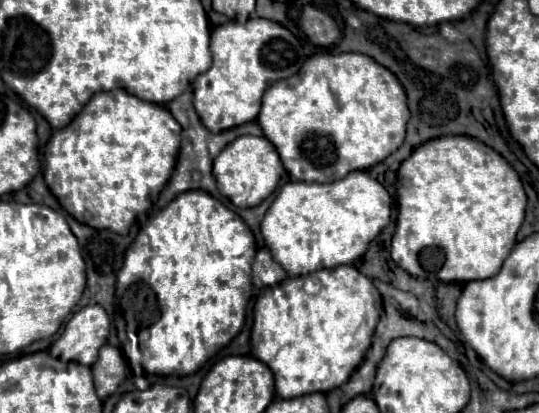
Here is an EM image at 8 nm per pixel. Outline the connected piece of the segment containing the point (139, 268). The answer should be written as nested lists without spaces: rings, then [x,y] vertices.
[[[186,191],[159,212],[149,218],[128,247],[116,279],[116,301],[126,319],[132,348],[127,358],[134,384],[140,391],[149,388],[147,376],[150,374],[196,373],[216,351],[240,333],[252,289],[252,261],[256,255],[250,227],[234,211],[204,191]]]

